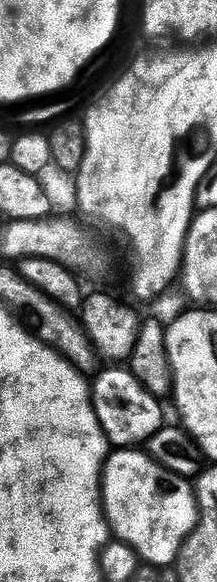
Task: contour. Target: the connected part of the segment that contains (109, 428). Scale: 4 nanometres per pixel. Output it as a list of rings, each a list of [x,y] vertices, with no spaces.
[[[105,368],[96,375],[97,383],[92,383],[93,407],[99,416],[99,424],[117,448],[137,448],[140,442],[149,442],[166,425],[167,418],[161,411],[162,403],[150,392],[133,371],[128,368]]]

